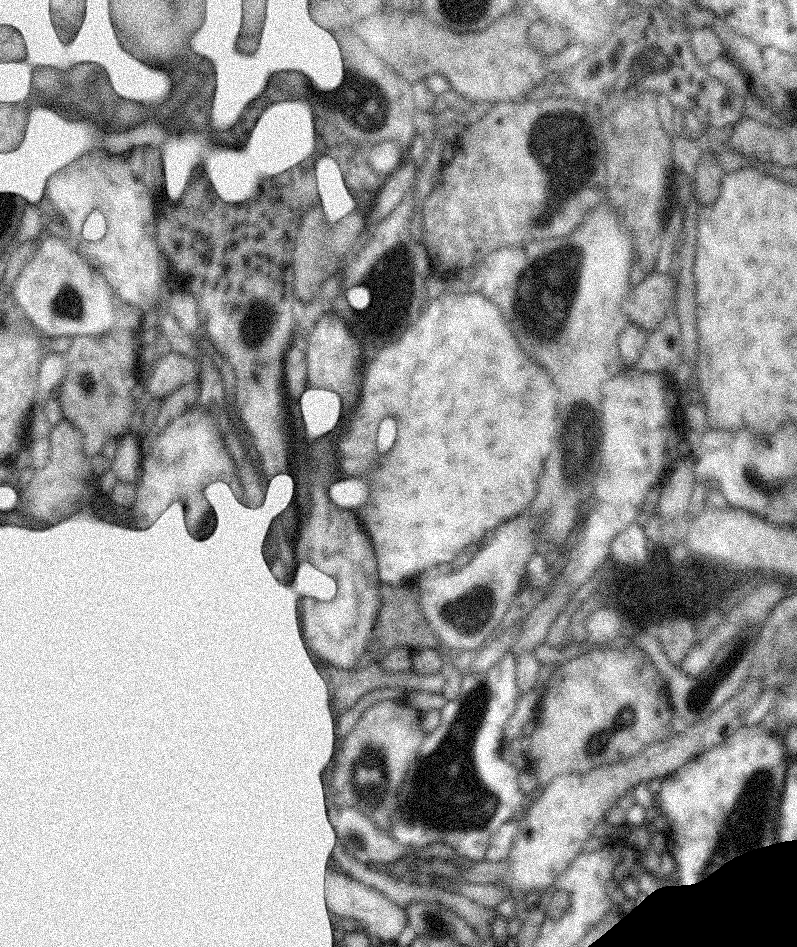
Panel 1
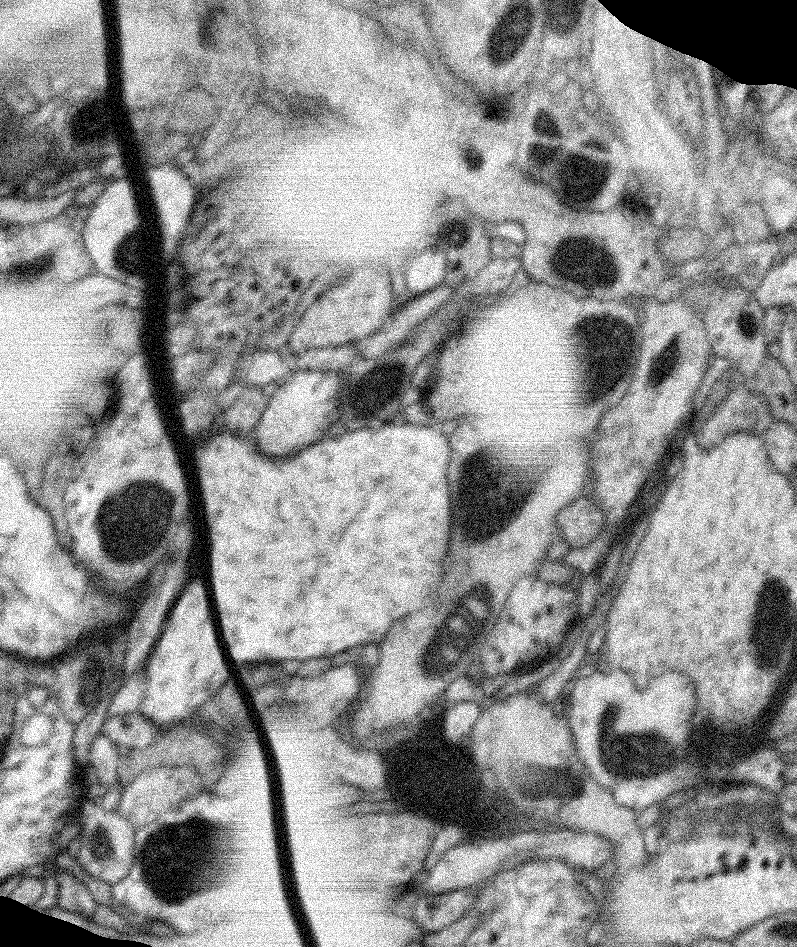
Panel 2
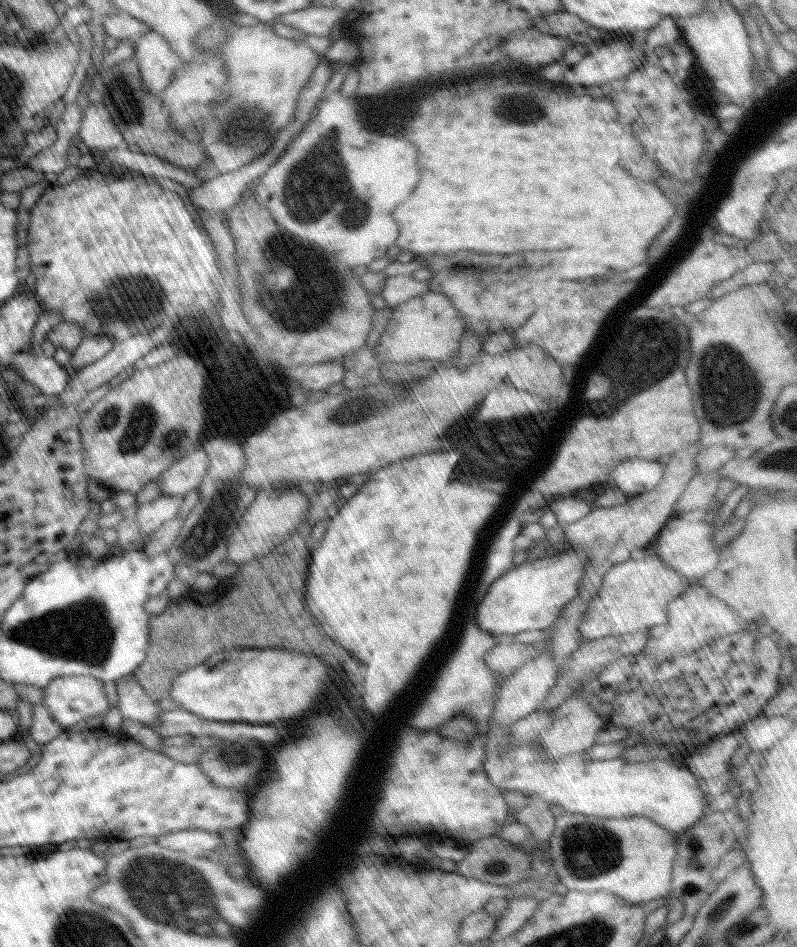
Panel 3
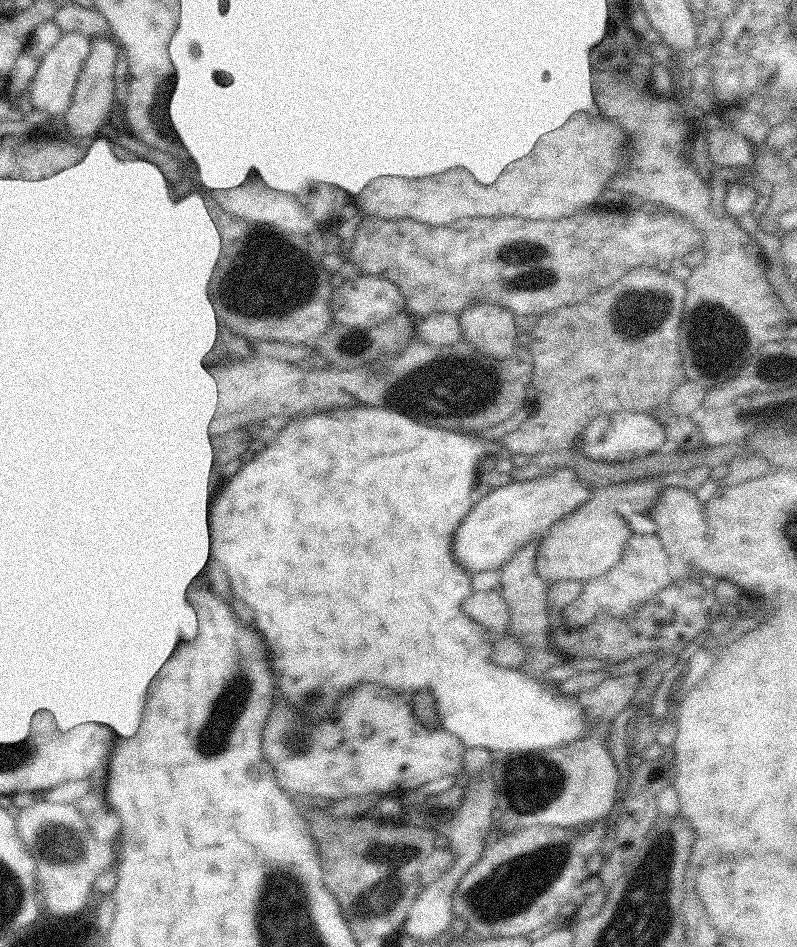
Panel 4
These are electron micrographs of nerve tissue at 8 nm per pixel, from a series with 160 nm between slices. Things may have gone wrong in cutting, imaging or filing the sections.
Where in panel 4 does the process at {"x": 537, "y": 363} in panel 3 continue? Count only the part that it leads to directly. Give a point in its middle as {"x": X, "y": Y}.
{"x": 488, "y": 329}

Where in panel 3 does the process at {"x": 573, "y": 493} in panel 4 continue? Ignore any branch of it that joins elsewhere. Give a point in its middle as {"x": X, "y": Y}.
{"x": 526, "y": 599}

